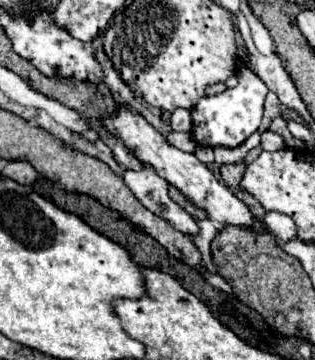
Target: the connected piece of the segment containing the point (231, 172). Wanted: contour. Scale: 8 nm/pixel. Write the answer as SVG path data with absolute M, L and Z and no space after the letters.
M228 164L228 166L222 166L220 172L222 172L222 178L226 180L226 184L230 186L230 190L234 192L234 196L238 196L238 198L252 210L252 214L254 214L258 220L262 220L264 208L258 204L258 200L254 200L254 196L250 196L250 194L240 186L242 176L244 176L244 172L246 172L246 164L236 164L236 166L230 166L230 164Z

